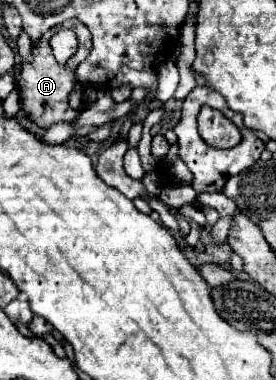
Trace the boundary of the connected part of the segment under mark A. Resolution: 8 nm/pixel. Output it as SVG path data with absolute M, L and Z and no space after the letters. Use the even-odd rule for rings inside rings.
M72 19L72 21L66 21L62 25L56 25L50 29L52 35L48 35L48 39L42 35L42 41L38 47L34 47L34 61L32 63L26 63L22 67L22 73L20 77L16 79L16 89L20 91L20 101L22 101L22 107L24 111L40 125L40 127L50 127L54 123L60 121L60 103L66 103L68 99L68 93L72 91L70 87L70 81L74 81L74 69L78 63L82 63L90 51L92 51L92 39L90 39L90 31L84 23L80 23L78 19ZM60 29L72 29L76 35L78 35L78 51L68 59L66 67L60 67L58 61L54 59L52 55L52 49L50 49L50 39L54 33L58 33Z

